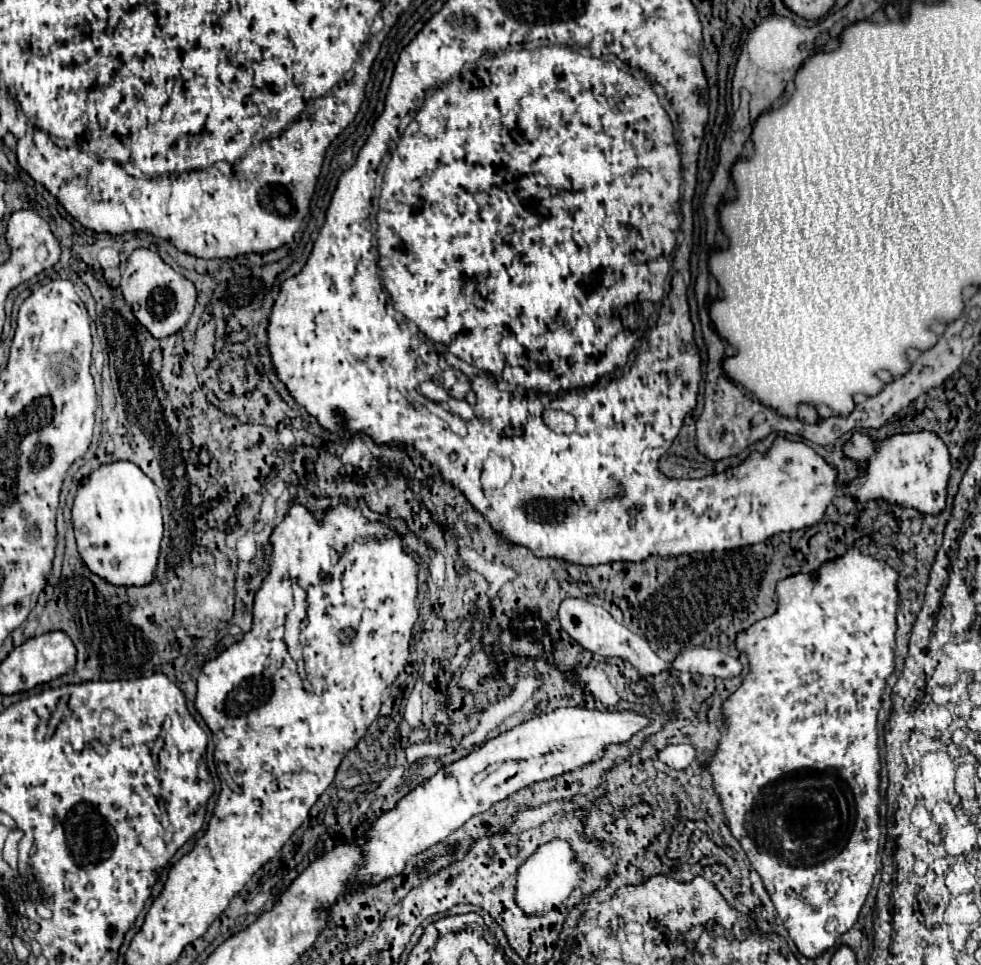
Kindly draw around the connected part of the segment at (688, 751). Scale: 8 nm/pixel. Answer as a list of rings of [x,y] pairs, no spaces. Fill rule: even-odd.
[[[678,744],[678,746],[666,746],[658,752],[658,758],[668,764],[674,770],[688,768],[696,758],[696,748],[690,744]]]

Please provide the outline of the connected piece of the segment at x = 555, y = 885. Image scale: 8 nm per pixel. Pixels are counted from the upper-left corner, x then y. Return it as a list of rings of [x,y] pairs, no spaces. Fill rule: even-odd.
[[[550,840],[542,846],[536,848],[536,852],[532,856],[528,856],[520,868],[518,868],[518,876],[516,876],[516,904],[518,908],[532,916],[532,914],[548,914],[550,910],[554,910],[556,906],[560,906],[562,902],[568,900],[568,896],[582,886],[588,880],[588,870],[582,862],[576,860],[576,852],[572,850],[572,846],[562,840]]]

